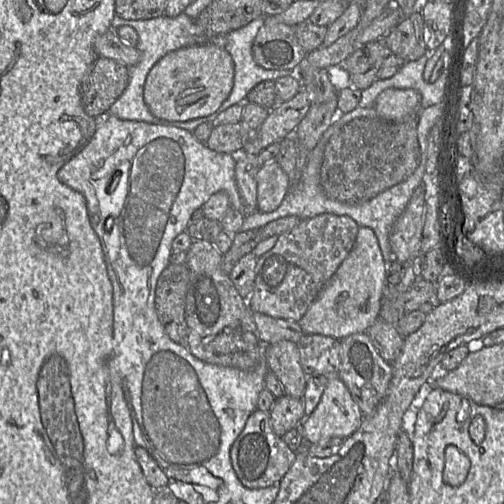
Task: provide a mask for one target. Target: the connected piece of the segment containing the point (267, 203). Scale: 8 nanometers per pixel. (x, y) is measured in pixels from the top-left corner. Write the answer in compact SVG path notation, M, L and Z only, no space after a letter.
M276 161L262 165L257 173L257 210L265 213L276 210L289 188L289 177Z

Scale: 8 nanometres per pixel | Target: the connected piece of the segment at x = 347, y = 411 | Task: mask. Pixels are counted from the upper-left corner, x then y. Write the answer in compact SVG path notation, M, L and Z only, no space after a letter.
M338 375L329 378L321 399L303 425L304 445L333 437L346 439L361 425L363 414Z

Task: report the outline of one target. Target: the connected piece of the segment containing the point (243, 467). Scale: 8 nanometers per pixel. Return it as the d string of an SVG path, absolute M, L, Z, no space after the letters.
M256 409L247 419L240 435L234 441L230 457L240 482L247 488L265 488L280 483L296 458L283 438L276 435L270 424L270 412Z

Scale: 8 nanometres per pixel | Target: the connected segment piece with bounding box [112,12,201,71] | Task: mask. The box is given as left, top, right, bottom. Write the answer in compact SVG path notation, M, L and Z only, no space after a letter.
M185 12L174 18L162 15L148 20L115 19L112 21L113 29L120 26L130 26L135 29L138 35L138 43L135 47L141 58L133 67L141 64L142 57L146 55L147 62L150 63L149 71L169 52L190 45L201 45L193 44L194 20L188 17Z

